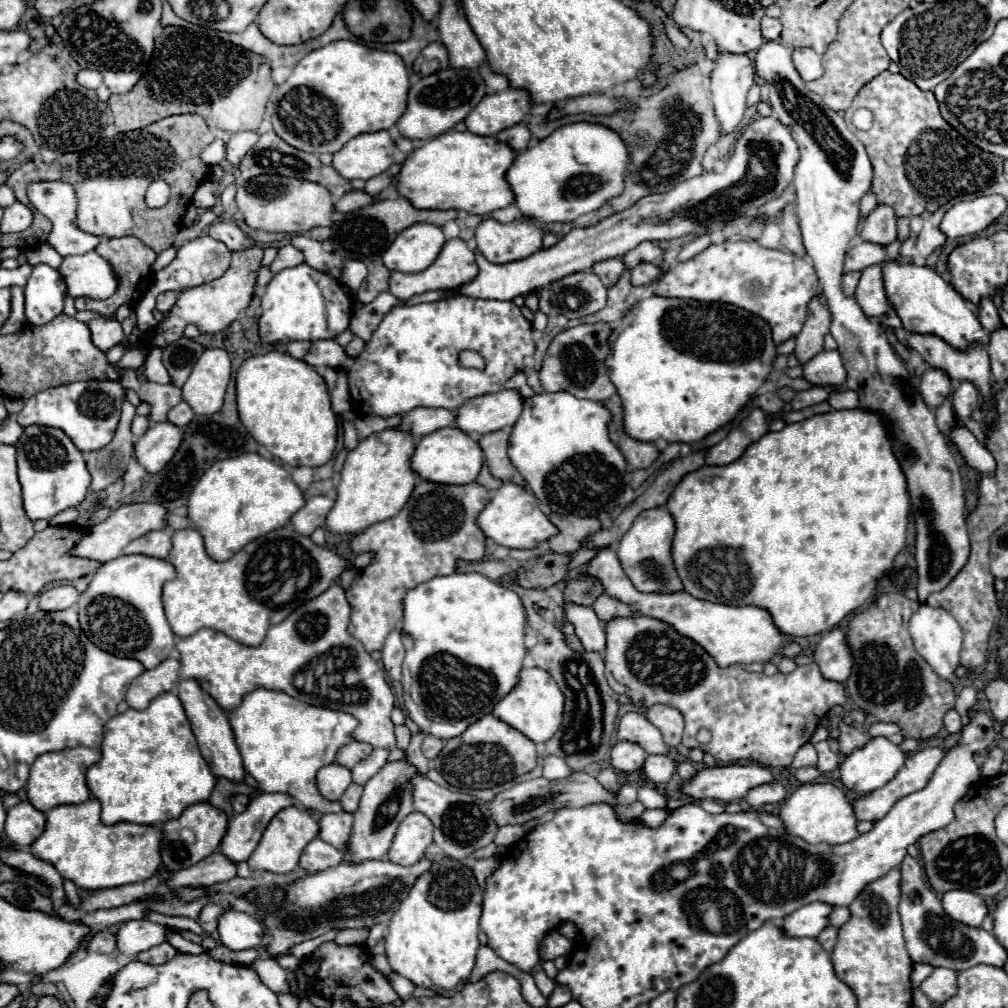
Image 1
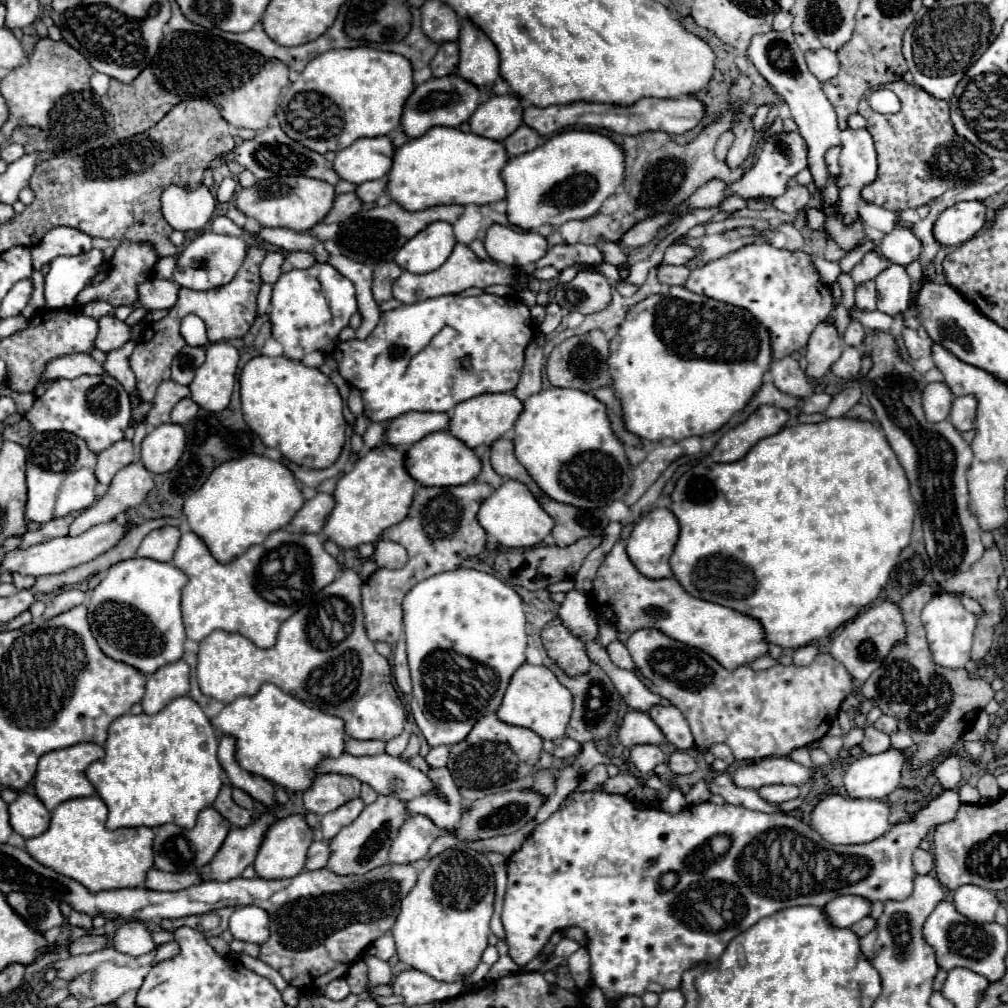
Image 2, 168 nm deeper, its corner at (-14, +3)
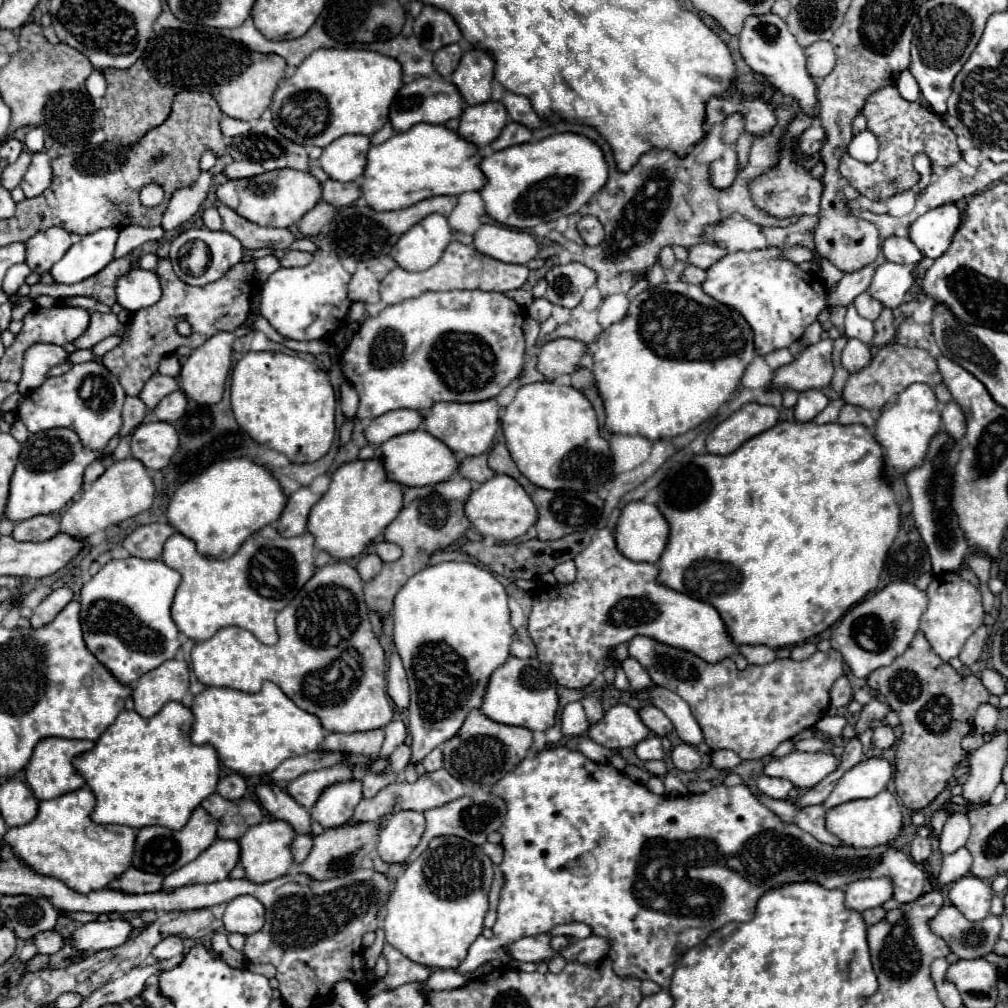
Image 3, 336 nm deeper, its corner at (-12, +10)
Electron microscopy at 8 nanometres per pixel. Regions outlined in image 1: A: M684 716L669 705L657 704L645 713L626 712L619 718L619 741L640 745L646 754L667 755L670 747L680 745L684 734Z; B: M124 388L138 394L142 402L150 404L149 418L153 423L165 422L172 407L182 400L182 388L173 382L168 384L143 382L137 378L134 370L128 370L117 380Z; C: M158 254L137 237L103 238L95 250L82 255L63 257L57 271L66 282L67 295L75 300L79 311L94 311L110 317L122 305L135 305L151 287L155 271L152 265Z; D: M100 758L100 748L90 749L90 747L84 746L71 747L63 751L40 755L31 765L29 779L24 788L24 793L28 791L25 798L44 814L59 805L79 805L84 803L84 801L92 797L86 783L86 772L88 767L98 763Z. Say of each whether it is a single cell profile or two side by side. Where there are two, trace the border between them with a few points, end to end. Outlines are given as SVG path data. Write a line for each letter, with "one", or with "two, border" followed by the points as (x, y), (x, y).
A: two, border (645, 713), (645, 716), (660, 731), (663, 741), (669, 747)
B: one
C: two, border (95, 250), (115, 272), (118, 279), (116, 290), (102, 299), (79, 296), (75, 300)
D: one

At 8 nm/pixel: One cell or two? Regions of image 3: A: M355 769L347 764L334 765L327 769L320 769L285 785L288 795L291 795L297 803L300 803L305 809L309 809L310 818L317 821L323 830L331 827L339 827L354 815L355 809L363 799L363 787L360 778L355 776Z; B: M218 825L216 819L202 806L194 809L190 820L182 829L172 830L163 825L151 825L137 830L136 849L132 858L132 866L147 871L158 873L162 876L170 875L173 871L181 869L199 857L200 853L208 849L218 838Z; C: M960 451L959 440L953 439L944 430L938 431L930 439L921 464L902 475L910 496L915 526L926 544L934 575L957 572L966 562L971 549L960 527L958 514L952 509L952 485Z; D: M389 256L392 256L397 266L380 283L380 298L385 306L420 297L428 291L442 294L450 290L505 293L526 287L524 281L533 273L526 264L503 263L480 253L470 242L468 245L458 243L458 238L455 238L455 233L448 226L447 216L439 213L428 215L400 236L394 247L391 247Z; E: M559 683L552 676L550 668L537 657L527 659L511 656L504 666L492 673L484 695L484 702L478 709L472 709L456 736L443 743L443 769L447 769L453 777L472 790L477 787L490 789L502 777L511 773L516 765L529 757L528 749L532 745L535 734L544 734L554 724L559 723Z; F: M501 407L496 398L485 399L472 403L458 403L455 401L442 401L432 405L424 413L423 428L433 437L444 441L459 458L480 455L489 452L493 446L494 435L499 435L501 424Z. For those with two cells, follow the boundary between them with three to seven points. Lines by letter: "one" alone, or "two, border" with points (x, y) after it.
A: two, border (354, 775), (349, 780), (332, 784), (328, 787), (309, 810)
B: one
C: one
D: two, border (454, 237), (443, 249), (439, 258), (427, 268), (414, 271), (399, 265), (397, 266)
E: two, border (478, 708), (493, 720), (505, 724), (525, 726), (535, 733)
F: one

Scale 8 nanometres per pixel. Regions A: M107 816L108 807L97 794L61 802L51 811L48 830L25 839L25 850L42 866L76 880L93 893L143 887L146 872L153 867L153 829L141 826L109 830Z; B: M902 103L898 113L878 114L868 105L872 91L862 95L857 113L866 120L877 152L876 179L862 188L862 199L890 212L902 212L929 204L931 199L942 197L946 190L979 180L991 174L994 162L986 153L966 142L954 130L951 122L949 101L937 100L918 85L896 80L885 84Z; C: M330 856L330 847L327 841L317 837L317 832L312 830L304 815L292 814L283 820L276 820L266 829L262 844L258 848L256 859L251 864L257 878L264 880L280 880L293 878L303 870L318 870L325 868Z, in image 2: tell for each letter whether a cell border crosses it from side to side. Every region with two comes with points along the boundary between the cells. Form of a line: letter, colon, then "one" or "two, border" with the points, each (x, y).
A: one
B: one
C: two, border (317, 837), (307, 847), (305, 869)

